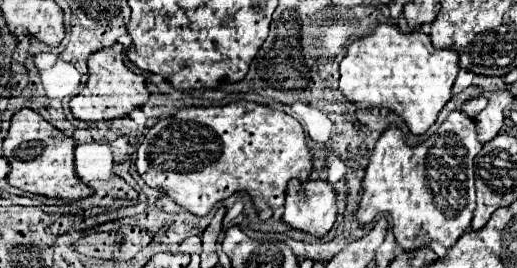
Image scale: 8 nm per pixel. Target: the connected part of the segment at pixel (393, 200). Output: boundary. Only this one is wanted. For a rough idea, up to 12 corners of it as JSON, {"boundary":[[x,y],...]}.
{"boundary":[[475,121],[407,147],[379,137],[357,209],[389,213],[403,251],[471,229]]}

